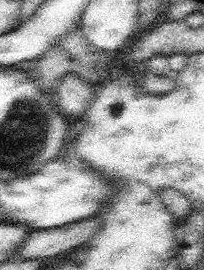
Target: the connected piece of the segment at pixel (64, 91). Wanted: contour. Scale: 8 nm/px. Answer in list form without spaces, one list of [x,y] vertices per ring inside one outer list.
[[[73,74],[66,75],[62,83],[58,83],[56,91],[63,115],[82,118],[93,104],[96,90],[96,86],[88,81]]]

